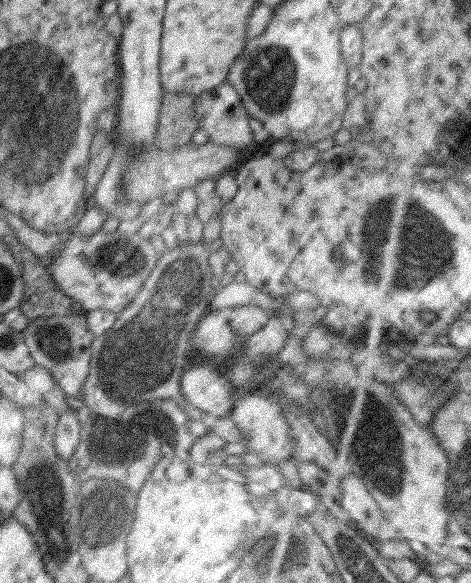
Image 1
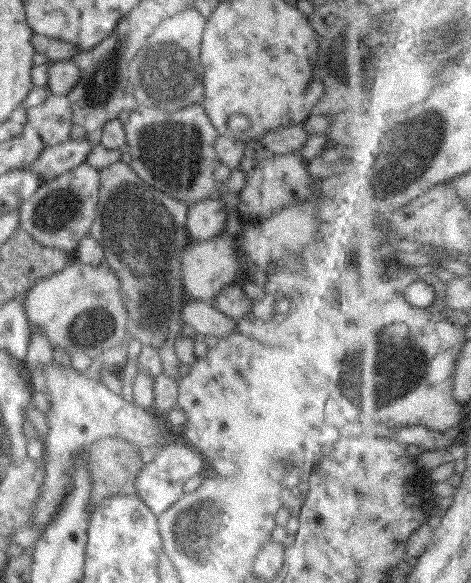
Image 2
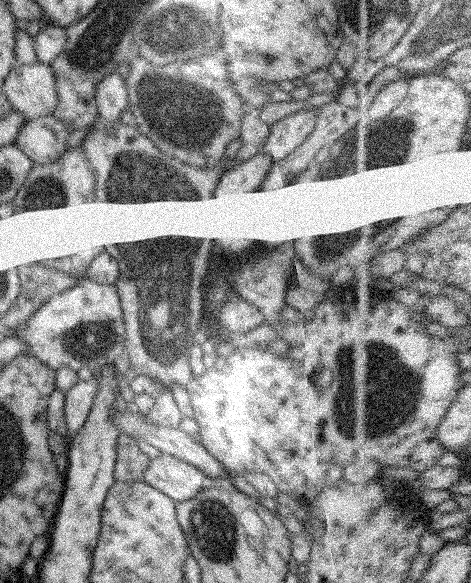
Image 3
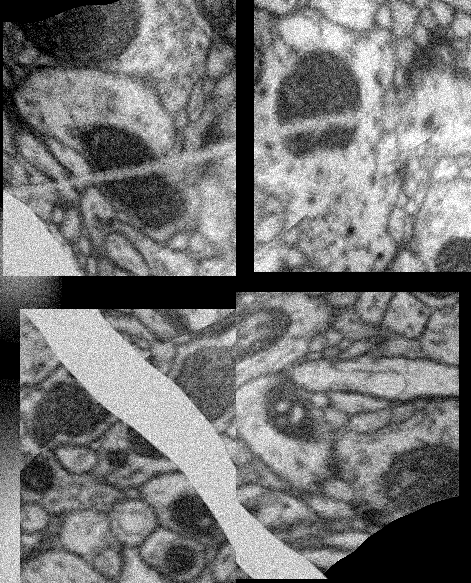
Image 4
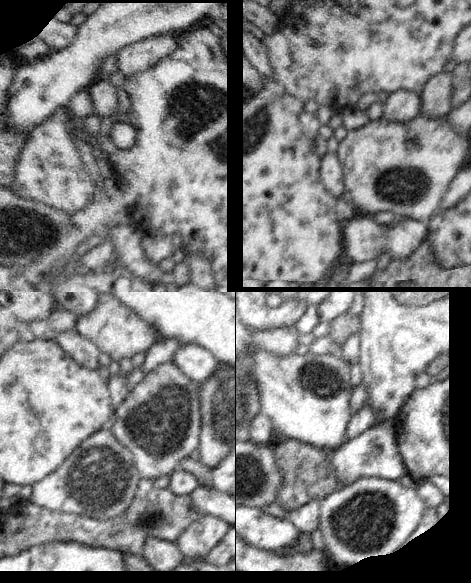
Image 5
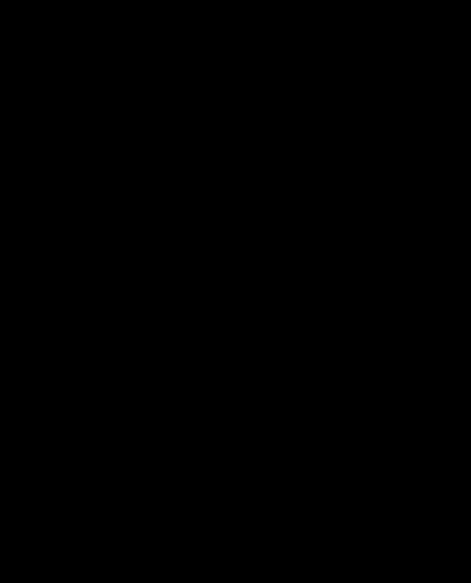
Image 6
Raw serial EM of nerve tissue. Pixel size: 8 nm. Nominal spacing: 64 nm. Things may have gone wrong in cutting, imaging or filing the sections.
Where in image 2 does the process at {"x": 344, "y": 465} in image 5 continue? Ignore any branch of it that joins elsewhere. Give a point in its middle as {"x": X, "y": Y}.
{"x": 7, "y": 329}

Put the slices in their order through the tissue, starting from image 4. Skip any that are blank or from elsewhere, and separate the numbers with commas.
4, 3, 1, 2, 5

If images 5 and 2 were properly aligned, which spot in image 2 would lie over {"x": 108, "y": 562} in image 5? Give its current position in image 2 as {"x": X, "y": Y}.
{"x": 92, "y": 29}

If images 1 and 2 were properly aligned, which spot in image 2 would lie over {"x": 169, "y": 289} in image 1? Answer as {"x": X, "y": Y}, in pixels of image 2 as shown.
{"x": 148, "y": 307}

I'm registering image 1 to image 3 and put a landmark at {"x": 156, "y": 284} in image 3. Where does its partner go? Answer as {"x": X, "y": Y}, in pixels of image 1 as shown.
{"x": 155, "y": 322}

